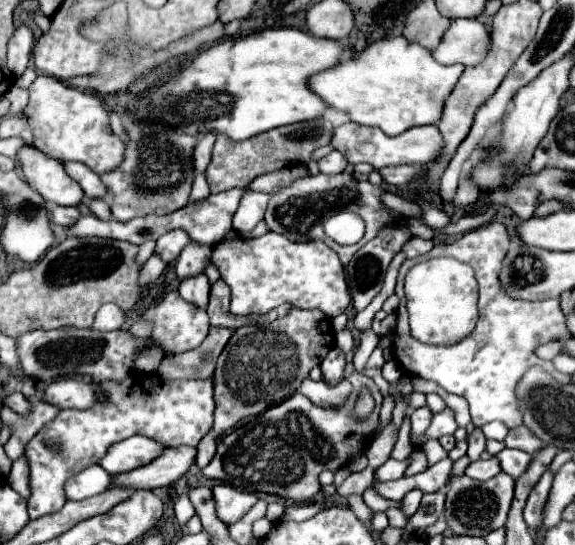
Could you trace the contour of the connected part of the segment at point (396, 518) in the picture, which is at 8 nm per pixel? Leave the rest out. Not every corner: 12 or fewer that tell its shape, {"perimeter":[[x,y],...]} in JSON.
{"perimeter":[[399,508],[387,510],[389,524],[407,526],[409,518]]}

